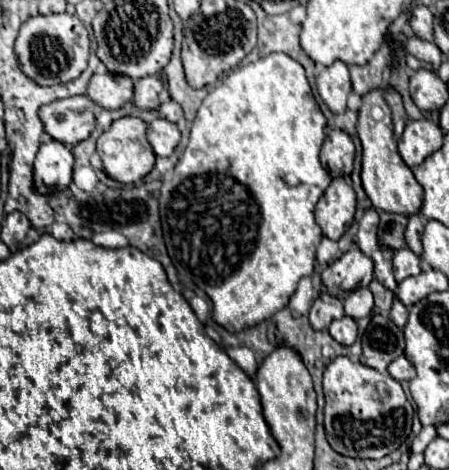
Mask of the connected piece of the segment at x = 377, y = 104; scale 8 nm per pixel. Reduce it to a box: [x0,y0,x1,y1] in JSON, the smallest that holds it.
[359,90,423,214]

